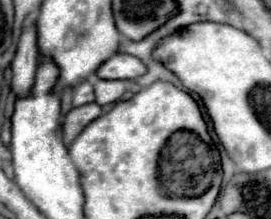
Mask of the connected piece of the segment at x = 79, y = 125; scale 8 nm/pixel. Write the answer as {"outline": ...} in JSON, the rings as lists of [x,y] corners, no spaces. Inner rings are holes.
{"outline":[[[87,103],[87,105],[81,105],[81,107],[75,107],[71,109],[65,119],[63,119],[63,141],[65,145],[73,143],[73,139],[91,123],[95,121],[97,117],[103,115],[103,109],[97,105],[97,103]]]}

